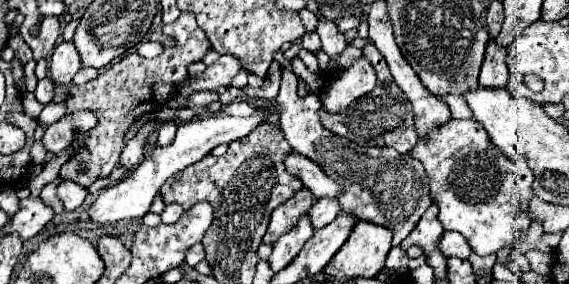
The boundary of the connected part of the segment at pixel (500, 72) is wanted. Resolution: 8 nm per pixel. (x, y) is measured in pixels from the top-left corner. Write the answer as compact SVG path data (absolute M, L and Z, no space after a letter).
M490 38L486 46L486 56L480 70L480 84L482 86L506 86L508 82L508 68L506 68L506 48L498 46L496 38Z

